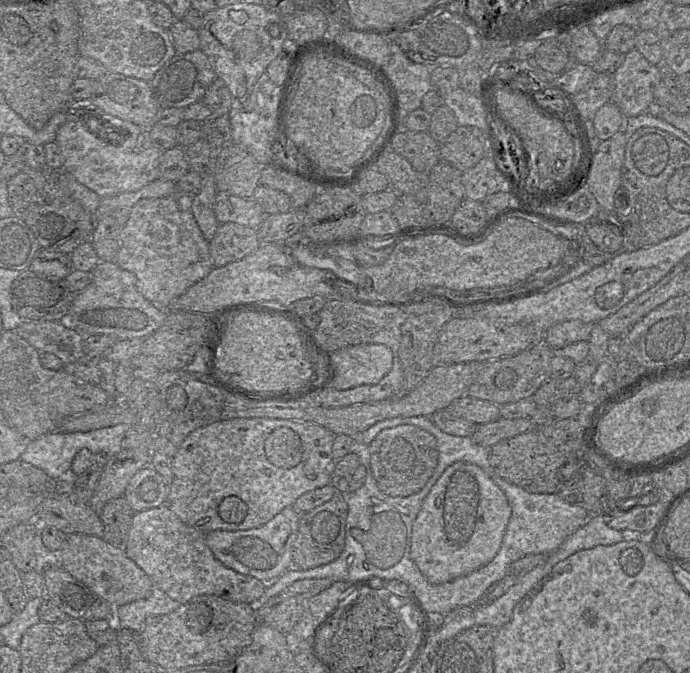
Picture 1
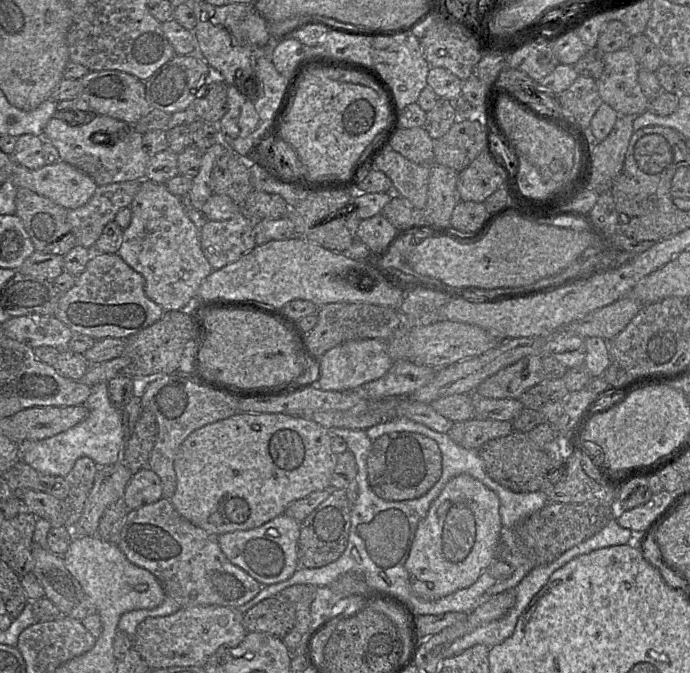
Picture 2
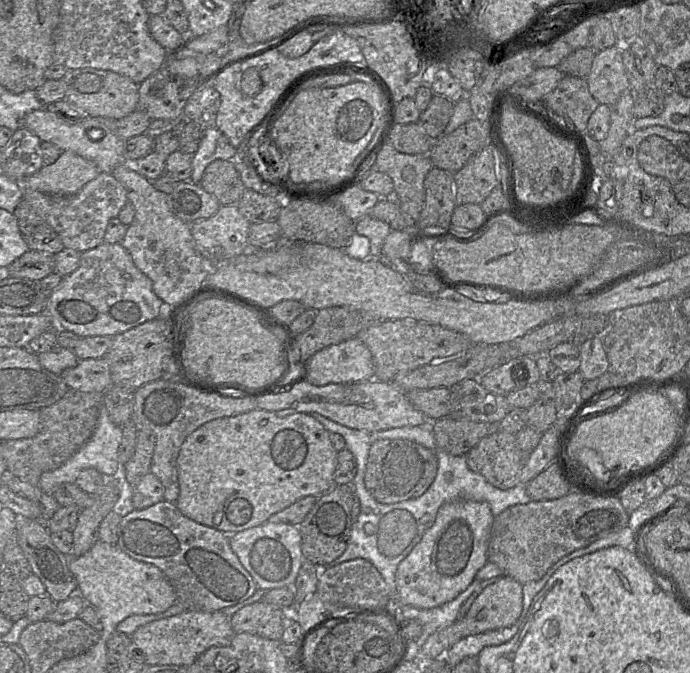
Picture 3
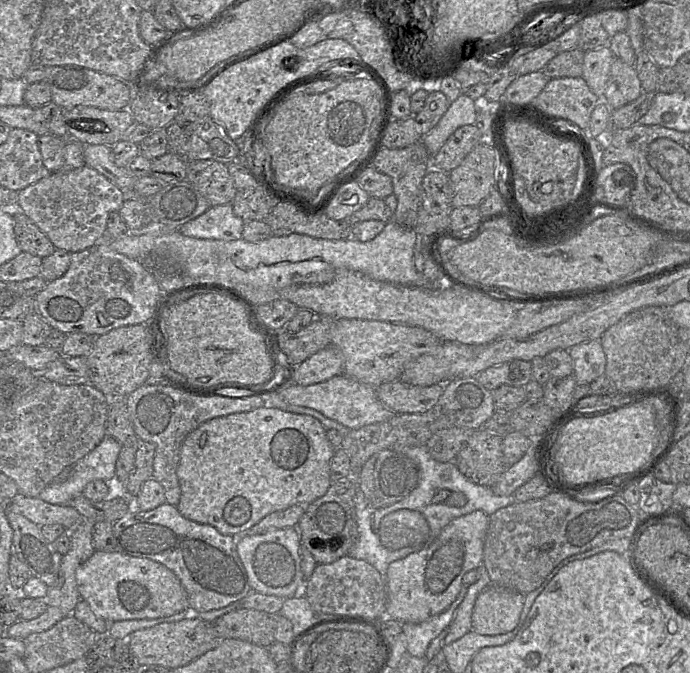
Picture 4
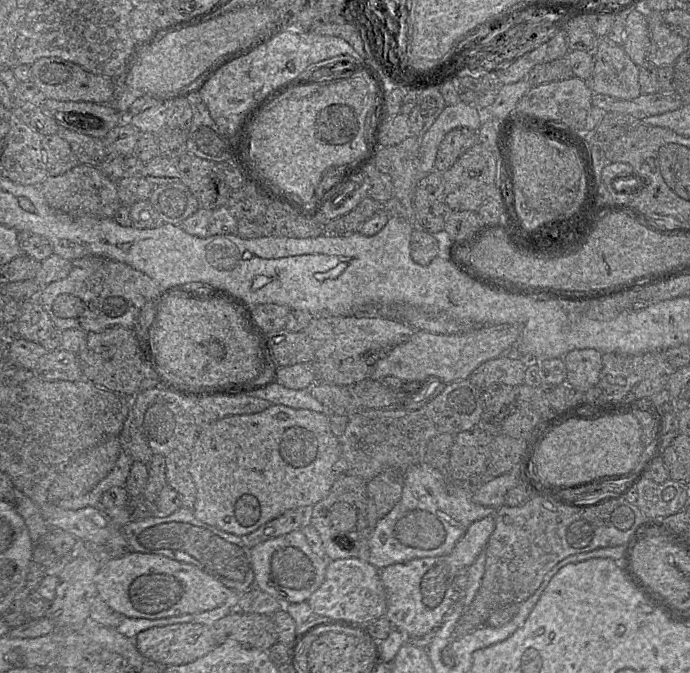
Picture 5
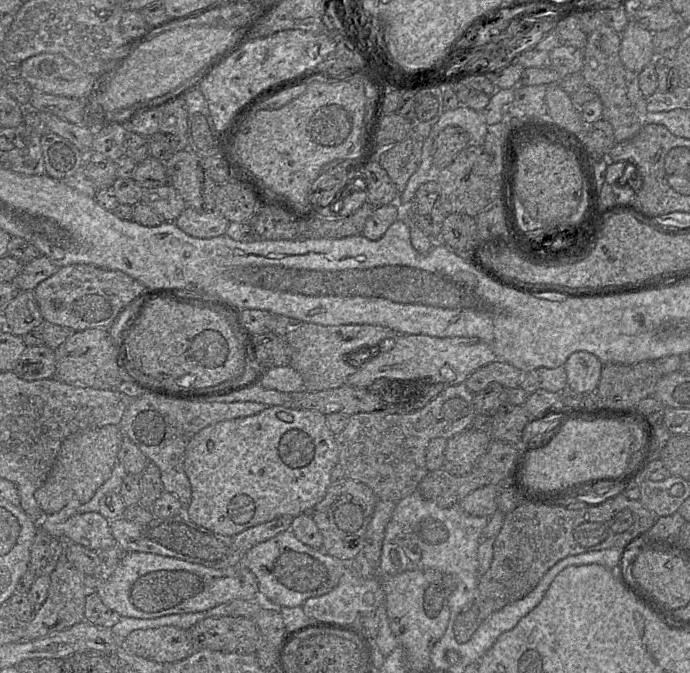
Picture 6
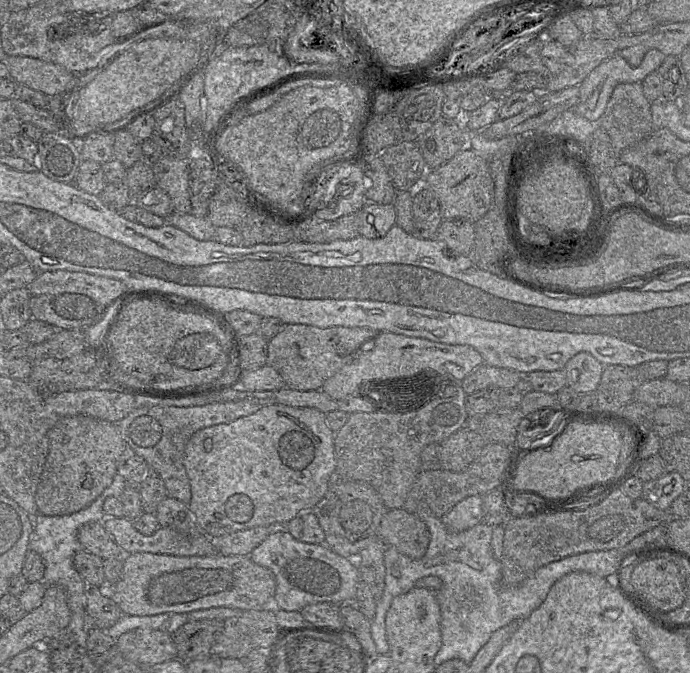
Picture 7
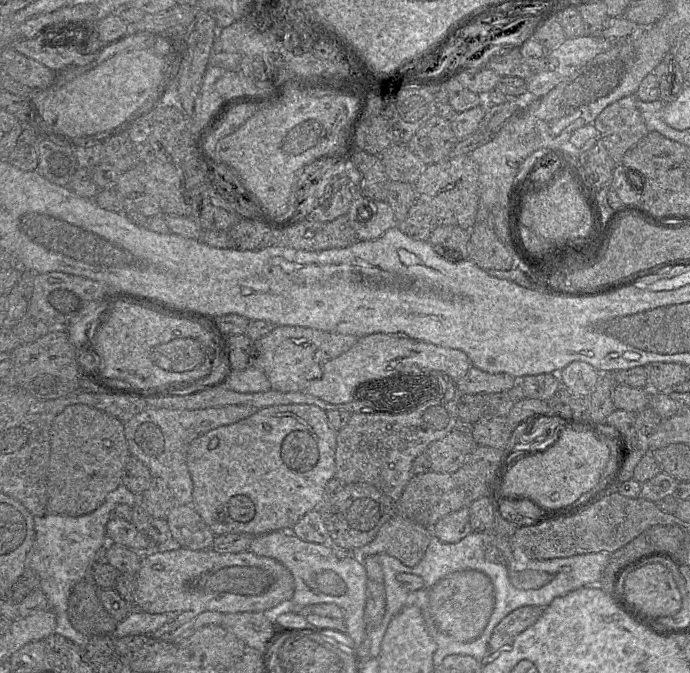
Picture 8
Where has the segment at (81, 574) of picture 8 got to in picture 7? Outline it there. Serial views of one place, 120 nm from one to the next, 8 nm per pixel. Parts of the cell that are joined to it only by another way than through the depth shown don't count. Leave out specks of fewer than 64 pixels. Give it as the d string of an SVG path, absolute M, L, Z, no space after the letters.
M116 473L112 483L86 508L68 515L47 516L38 513L33 517L33 532L30 537L29 550L37 552L45 565L45 572L42 582L46 586L62 586L67 592L67 603L71 612L71 620L66 630L74 636L74 641L81 647L86 644L89 628L94 628L92 618L86 612L85 592L88 587L74 566L74 556L80 550L81 544L78 540L78 530L81 526L90 522L103 522L106 518L103 512L103 502L107 497L120 499L127 486L125 478Z

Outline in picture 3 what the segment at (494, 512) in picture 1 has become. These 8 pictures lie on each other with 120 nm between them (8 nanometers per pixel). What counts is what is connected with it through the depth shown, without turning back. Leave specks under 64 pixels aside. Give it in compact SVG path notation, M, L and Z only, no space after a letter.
M454 500L443 504L433 525L424 532L421 540L398 565L395 574L397 601L402 605L430 609L453 600L466 590L477 572L488 562L487 552L493 520L494 515L487 502Z

